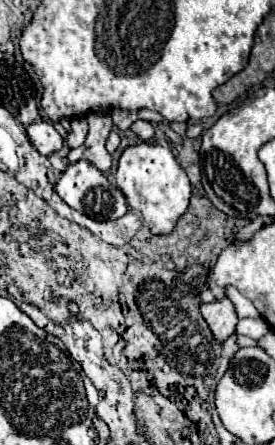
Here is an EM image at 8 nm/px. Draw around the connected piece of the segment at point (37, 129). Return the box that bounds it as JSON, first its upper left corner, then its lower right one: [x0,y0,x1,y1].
[26,120,62,156]

